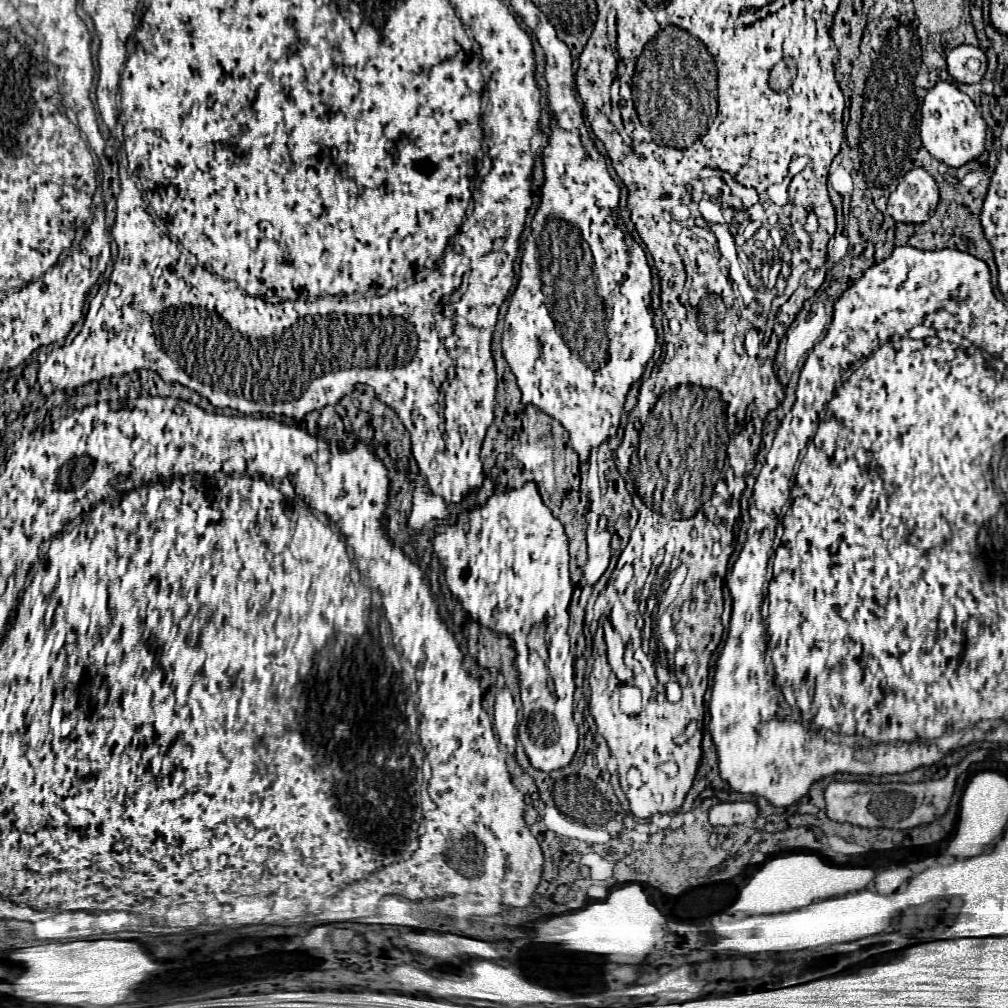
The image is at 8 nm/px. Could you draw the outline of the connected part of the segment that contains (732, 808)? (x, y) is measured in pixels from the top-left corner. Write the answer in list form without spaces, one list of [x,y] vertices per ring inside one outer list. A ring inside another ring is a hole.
[[[741,801],[741,803],[717,803],[709,809],[709,823],[713,827],[717,825],[741,825],[741,823],[749,823],[755,821],[757,817],[757,807],[755,803],[749,801]]]

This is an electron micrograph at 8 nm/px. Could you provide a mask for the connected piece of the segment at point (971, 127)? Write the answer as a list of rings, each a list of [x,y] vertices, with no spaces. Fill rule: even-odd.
[[[939,81],[927,95],[921,107],[921,141],[923,147],[941,163],[947,167],[961,167],[973,159],[977,159],[985,151],[985,121],[981,117],[981,111],[975,107],[975,103],[957,89],[957,85]]]

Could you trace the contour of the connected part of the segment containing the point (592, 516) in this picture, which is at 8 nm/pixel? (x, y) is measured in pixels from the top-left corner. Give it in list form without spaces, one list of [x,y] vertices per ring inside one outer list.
[[[593,511],[587,513],[587,555],[583,579],[595,585],[611,561],[611,533],[607,531],[607,517]]]

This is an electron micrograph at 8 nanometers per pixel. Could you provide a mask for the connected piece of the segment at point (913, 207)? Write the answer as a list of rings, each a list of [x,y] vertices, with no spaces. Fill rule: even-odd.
[[[921,167],[911,169],[889,195],[887,215],[901,223],[925,223],[935,211],[939,191],[935,179]]]

